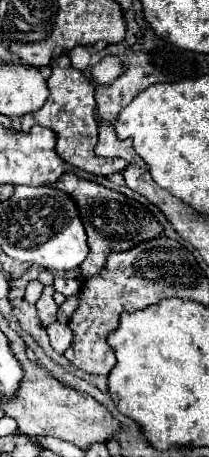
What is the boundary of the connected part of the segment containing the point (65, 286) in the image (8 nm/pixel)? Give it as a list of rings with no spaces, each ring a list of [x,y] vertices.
[[[54,278],[54,288],[68,298],[80,290],[80,282],[74,278]]]

